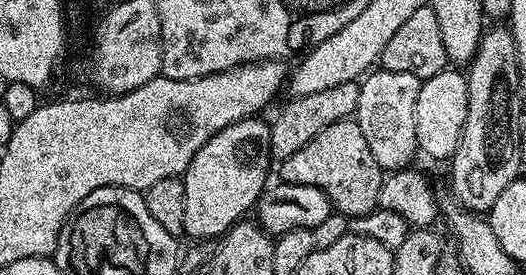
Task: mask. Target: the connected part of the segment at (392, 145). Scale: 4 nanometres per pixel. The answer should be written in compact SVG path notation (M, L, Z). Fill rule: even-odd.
M380 68L366 73L360 83L355 120L382 171L406 169L412 163L409 161L415 156L418 157L415 100L419 100L421 84L422 79L411 76L411 72L391 72Z

